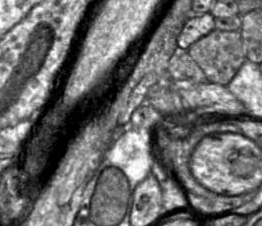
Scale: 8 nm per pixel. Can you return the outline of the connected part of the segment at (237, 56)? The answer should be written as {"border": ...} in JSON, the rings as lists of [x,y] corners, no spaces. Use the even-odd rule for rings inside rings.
{"border":[[[214,29],[188,50],[208,82],[227,86],[246,60],[240,31]]]}

